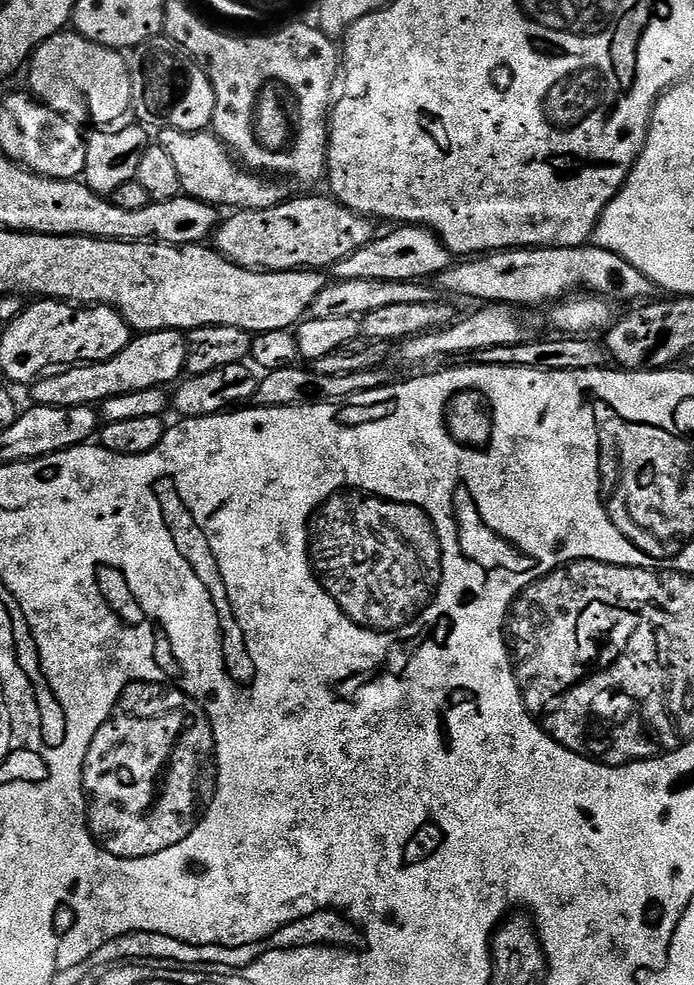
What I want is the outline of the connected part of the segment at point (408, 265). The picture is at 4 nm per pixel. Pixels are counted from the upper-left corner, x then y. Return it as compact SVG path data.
M396 226L393 232L377 235L366 246L354 250L346 258L332 265L330 272L335 279L386 278L387 280L419 280L434 278L454 262L453 253L440 241L431 228L423 226Z

